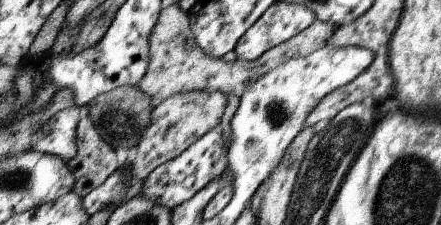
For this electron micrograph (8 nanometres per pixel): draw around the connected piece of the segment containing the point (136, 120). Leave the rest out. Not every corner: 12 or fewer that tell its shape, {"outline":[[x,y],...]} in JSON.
{"outline":[[136,86],[83,107],[115,151],[133,152],[152,98]]}

